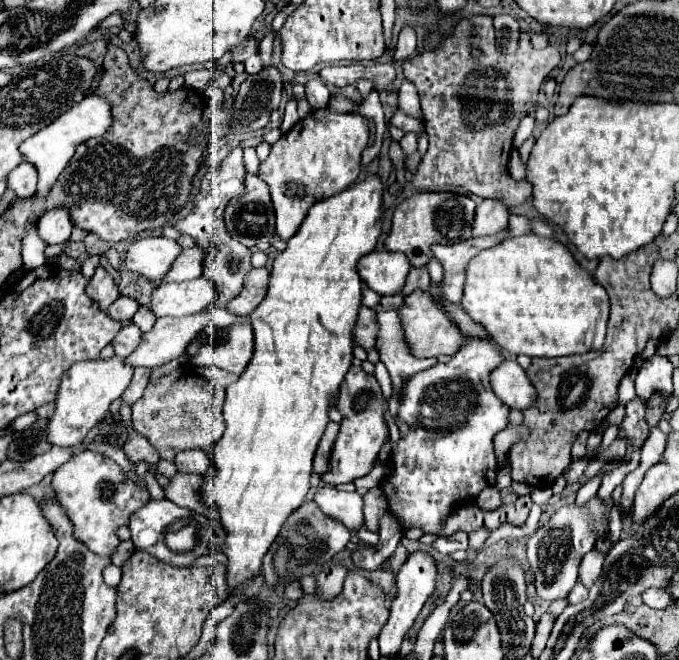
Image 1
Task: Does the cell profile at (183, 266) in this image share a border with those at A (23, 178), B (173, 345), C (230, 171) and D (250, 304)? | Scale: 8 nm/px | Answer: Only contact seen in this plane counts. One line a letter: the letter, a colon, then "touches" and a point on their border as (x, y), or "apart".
A: apart
B: apart
C: touches (203, 259)
D: apart

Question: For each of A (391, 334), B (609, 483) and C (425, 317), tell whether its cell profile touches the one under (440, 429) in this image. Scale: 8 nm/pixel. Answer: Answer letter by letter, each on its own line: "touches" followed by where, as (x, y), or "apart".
A: touches (412, 374)
B: apart
C: touches (459, 347)

